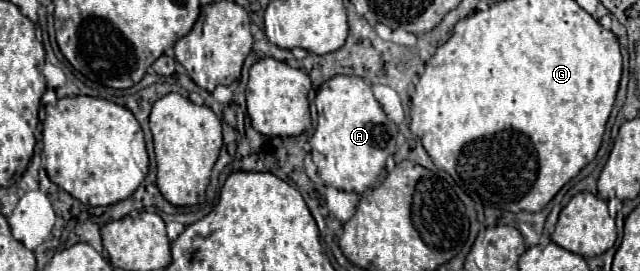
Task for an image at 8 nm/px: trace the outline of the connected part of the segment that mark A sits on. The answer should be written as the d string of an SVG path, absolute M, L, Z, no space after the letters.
M337 75L317 89L315 97L319 123L309 139L311 157L325 185L341 191L365 193L379 177L385 161L395 149L397 125L387 119L381 105L373 97L371 87L359 77Z

